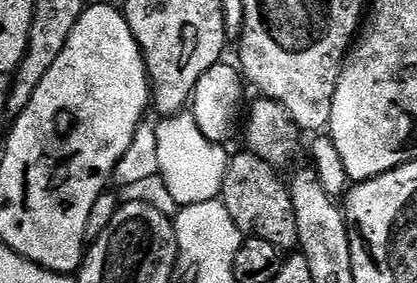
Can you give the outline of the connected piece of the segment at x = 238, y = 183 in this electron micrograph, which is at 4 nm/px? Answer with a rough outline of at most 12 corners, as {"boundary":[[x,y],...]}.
{"boundary":[[252,151],[229,157],[222,205],[243,237],[298,248],[279,169]]}

